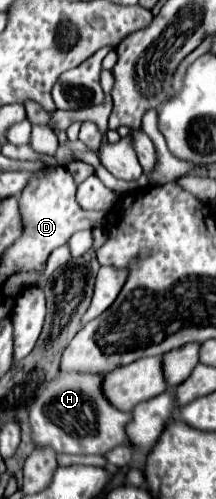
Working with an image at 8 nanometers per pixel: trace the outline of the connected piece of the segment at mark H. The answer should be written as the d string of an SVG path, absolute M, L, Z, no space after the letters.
M59 371L31 405L33 443L37 447L51 445L57 453L73 455L105 455L109 449L123 445L127 441L125 425L131 421L131 415L115 409L103 397L101 381L103 375Z

